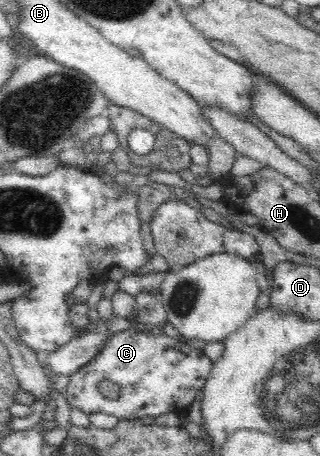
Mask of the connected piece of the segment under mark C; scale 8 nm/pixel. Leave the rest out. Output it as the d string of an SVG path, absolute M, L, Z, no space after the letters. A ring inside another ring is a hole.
M127 329L119 332L109 332L103 343L99 345L97 353L89 363L83 364L75 373L68 377L68 387L65 393L66 401L72 407L77 407L85 413L103 413L114 415L119 420L141 419L145 415L158 417L163 413L177 413L185 417L189 403L193 401L196 393L200 391L206 383L206 379L211 371L213 362L197 349L189 348L185 341L179 342L166 336L164 333L140 333L135 329ZM102 381L112 381L121 388L121 394L117 399L103 397L97 389L97 385Z

